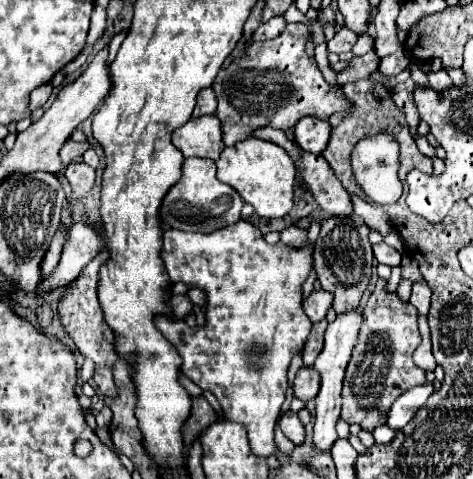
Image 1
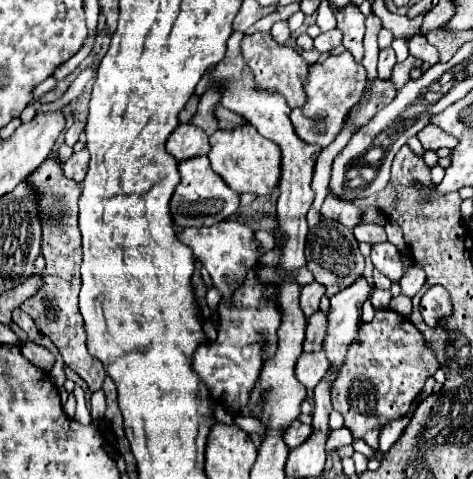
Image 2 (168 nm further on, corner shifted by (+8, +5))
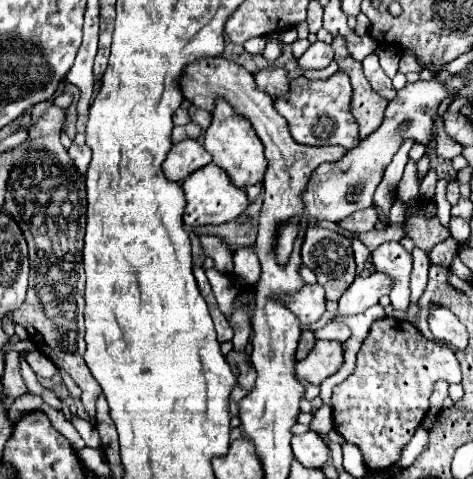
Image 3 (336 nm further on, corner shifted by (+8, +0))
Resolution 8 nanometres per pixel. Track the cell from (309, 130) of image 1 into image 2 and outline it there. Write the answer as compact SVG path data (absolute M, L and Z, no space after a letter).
M342 53L338 57L326 57L320 63L310 65L308 77L304 81L304 91L306 91L306 103L304 107L292 109L290 121L294 125L296 135L306 141L306 143L318 143L322 147L330 145L340 129L344 127L344 119L350 113L350 109L358 103L366 83L366 71L360 63L352 59L352 55Z

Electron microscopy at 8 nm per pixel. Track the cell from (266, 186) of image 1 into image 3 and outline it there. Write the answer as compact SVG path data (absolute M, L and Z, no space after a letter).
M224 100L216 102L216 110L212 112L212 116L214 118L210 128L204 132L204 148L212 154L212 162L216 162L216 166L220 166L230 176L236 188L262 184L268 160L264 156L264 146L256 136L256 132L252 130L252 126L244 118L236 116L232 106Z

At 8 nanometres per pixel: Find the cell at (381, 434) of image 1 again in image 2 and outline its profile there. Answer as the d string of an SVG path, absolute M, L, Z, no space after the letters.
M406 415L406 417L400 417L400 419L390 421L390 423L382 429L382 433L380 433L380 451L382 451L382 453L388 453L388 451L390 451L390 447L396 443L396 439L402 437L404 429L408 427L408 423L410 423L410 417Z

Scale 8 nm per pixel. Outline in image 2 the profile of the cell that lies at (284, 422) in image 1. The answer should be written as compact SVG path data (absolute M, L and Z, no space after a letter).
M298 419L290 425L290 429L284 433L284 441L286 441L286 445L290 447L290 449L294 449L294 447L298 447L300 443L304 443L308 437L312 435L312 427L310 425L304 425L304 423L300 423Z

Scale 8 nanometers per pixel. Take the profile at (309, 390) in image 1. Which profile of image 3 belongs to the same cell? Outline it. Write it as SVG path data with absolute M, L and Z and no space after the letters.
M318 340L312 352L296 364L296 374L314 386L320 386L322 380L332 376L340 366L342 366L340 342Z

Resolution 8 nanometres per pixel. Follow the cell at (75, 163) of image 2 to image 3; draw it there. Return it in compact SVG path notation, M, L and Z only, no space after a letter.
M84 144L84 146L70 146L70 150L68 150L68 154L70 154L70 158L72 158L72 162L76 164L76 170L80 172L80 174L86 174L86 168L88 168L88 164L90 164L90 148Z

